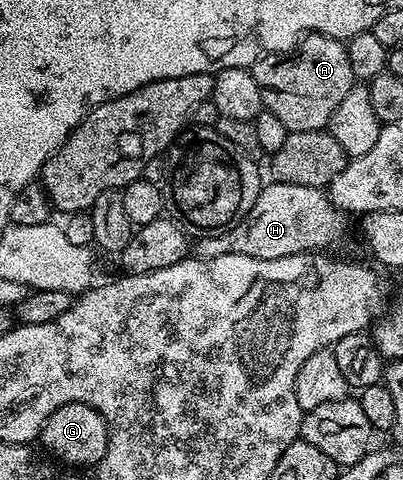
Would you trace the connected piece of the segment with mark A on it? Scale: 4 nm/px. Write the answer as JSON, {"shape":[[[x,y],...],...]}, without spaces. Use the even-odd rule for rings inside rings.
{"shape":[[[310,33],[292,53],[262,55],[251,70],[261,90],[262,108],[275,113],[289,132],[326,130],[339,101],[355,86],[345,43],[329,35]]]}

